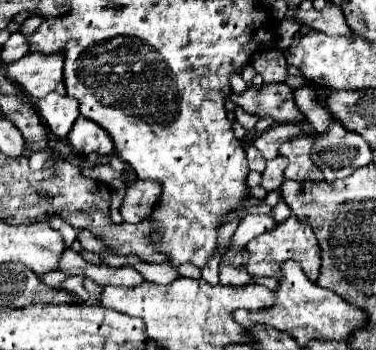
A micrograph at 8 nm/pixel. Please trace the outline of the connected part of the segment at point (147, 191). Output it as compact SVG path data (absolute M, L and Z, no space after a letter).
M136 181L132 187L128 187L124 205L120 207L124 221L140 223L148 219L150 209L154 209L154 201L158 201L158 193L162 193L158 181Z

